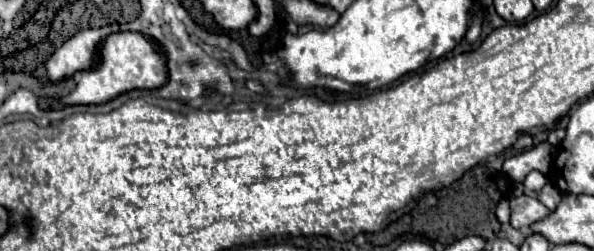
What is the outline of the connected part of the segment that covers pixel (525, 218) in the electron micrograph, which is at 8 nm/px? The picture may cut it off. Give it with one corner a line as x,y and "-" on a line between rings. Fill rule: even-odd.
531,194
511,198
511,226
517,230
525,230
529,224
543,220
549,214
551,210

